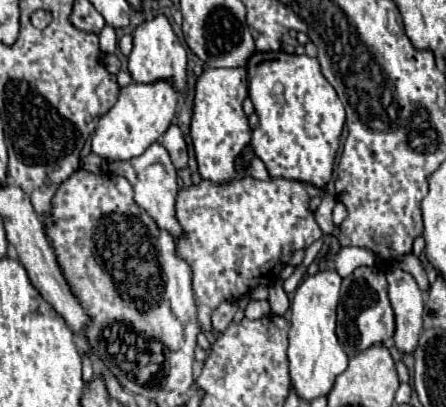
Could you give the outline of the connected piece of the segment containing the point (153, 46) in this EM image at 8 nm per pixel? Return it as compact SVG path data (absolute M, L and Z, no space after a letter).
M157 16L151 22L143 22L133 34L133 52L129 56L129 74L135 82L157 82L157 78L173 78L177 92L187 92L187 52L179 38L173 34L165 16Z

